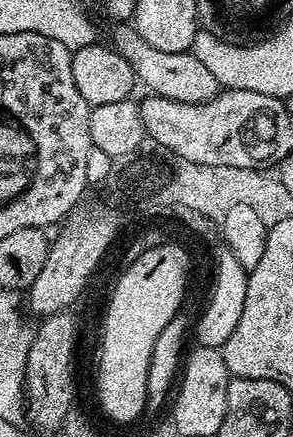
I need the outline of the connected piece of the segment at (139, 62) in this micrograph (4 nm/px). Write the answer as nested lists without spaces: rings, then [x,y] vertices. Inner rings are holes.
[[[117,23],[112,26],[112,48],[116,49],[127,63],[131,63],[131,71],[136,75],[138,82],[146,85],[148,92],[154,97],[163,99],[179,99],[179,103],[207,103],[207,99],[215,99],[219,86],[215,75],[199,63],[197,56],[188,51],[175,54],[174,52],[159,51],[151,47],[138,31],[129,23]]]

